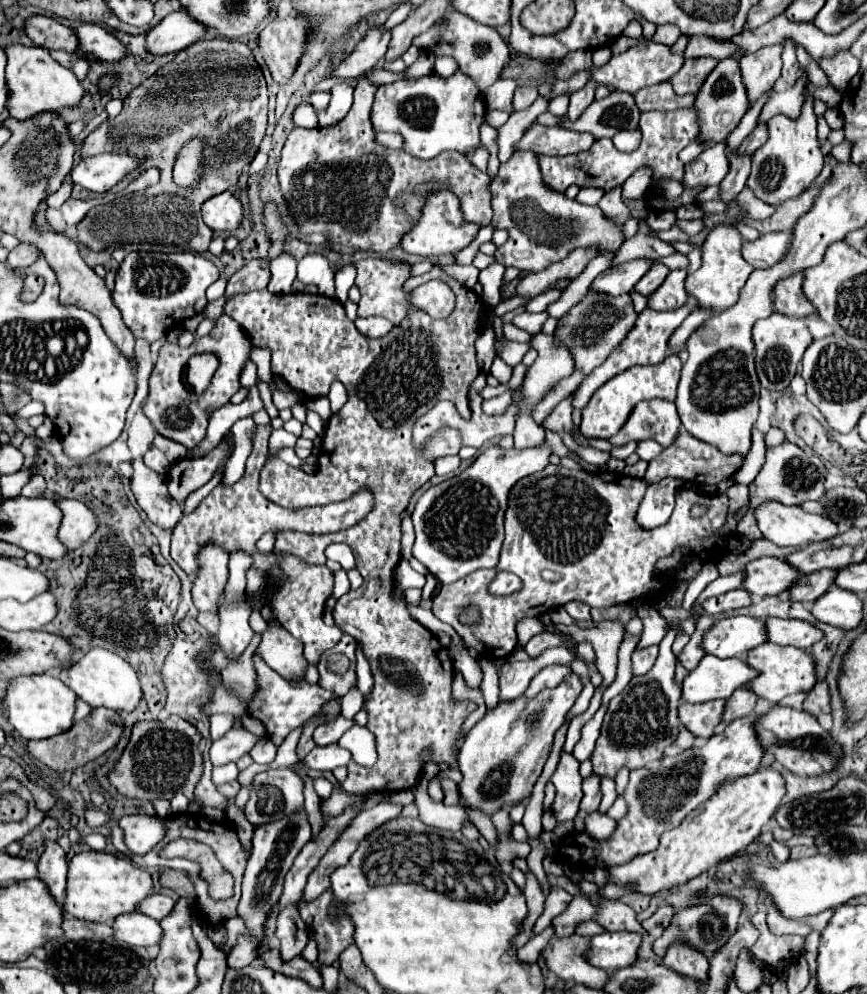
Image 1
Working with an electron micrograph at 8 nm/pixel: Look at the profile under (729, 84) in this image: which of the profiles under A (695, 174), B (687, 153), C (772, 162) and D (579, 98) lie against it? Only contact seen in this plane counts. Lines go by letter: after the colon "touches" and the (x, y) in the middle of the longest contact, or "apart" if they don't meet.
A: touches (716, 144)
B: touches (700, 142)
C: apart
D: apart

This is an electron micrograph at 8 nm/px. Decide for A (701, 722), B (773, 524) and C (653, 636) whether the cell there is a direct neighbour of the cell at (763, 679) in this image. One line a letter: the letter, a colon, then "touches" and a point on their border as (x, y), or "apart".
A: apart
B: apart
C: apart

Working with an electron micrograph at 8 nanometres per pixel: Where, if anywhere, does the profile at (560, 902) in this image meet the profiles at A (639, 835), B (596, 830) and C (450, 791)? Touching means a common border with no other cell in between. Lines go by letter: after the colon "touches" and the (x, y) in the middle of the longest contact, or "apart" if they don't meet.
A: apart
B: apart
C: apart

